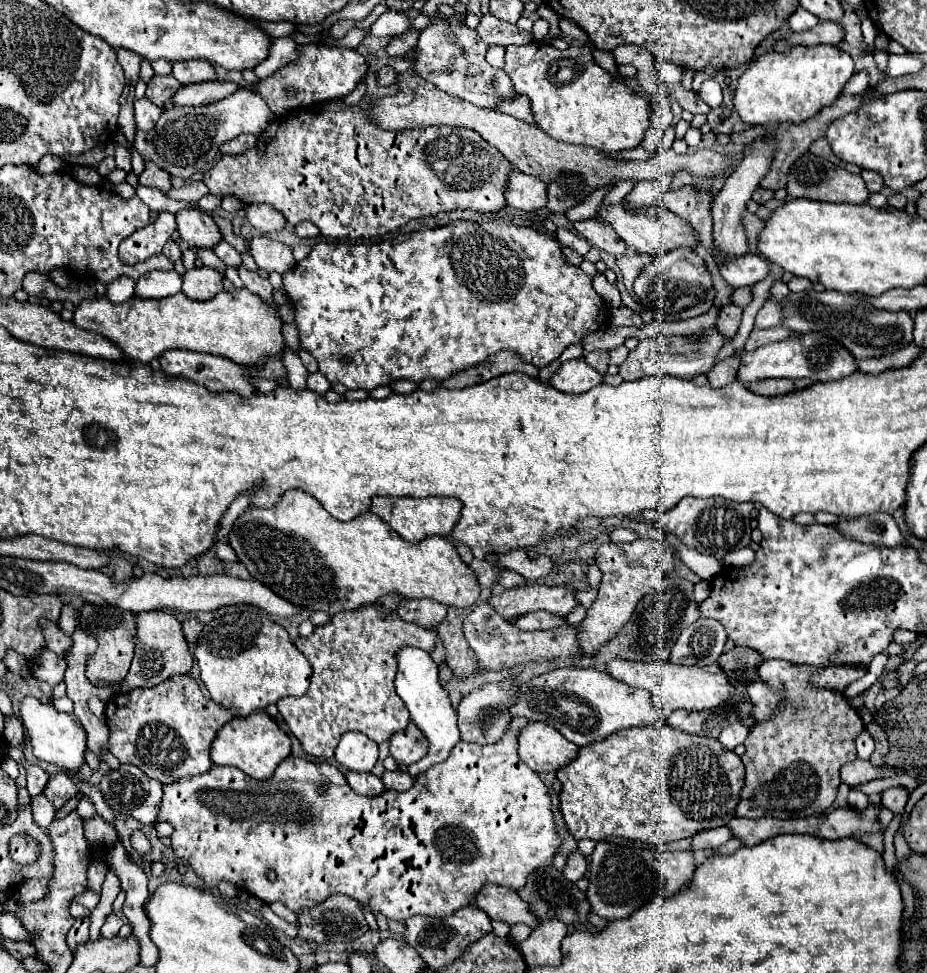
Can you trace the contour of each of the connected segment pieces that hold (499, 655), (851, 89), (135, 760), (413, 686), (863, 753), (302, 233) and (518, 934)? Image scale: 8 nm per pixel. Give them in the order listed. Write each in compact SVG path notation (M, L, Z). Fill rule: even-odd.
M480 604L478 608L472 610L472 614L466 616L464 620L464 636L470 644L470 648L476 654L476 662L480 670L484 672L500 672L500 670L510 670L528 662L538 662L542 658L566 658L566 656L578 656L580 646L576 638L578 630L568 626L568 628L552 628L548 632L524 632L516 628L514 624L508 624L498 616L490 604Z
M866 70L856 72L856 74L848 80L848 84L844 86L844 92L842 92L842 94L862 94L862 92L870 86L868 78L870 78L870 76L868 76Z
M190 674L172 676L156 688L136 688L130 694L118 694L108 700L106 724L110 728L110 752L120 764L138 766L150 778L170 784L180 778L192 778L212 768L210 744L218 730L234 714L214 700L206 698Z
M402 648L398 652L398 674L396 674L396 692L398 696L404 700L406 708L410 710L412 722L424 732L426 740L428 740L428 752L426 756L408 766L408 772L412 776L420 776L420 772L426 772L432 764L438 764L442 760L448 758L450 750L456 746L456 742L460 740L458 734L458 726L456 726L456 714L452 710L448 692L440 686L438 682L438 666L434 664L434 660L430 658L428 652L420 650L420 648Z
M864 728L864 732L860 732L860 736L856 738L856 750L858 750L858 758L862 758L862 760L868 760L870 754L874 752L874 740L872 740L872 736L868 734L866 728Z
M302 222L296 226L296 234L300 238L316 238L320 234L320 230L312 222Z
M516 924L516 926L512 926L512 930L510 930L510 938L512 938L512 942L514 942L516 946L520 946L520 944L530 936L530 932L532 932L532 928L528 928L526 924Z

